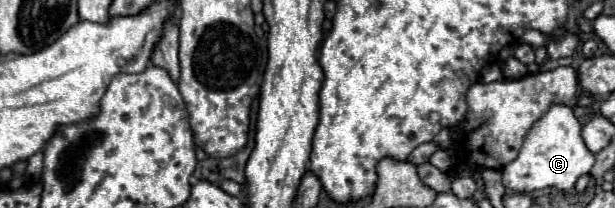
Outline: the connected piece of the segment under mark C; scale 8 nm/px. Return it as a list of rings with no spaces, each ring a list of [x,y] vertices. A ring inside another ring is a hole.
[[[552,104],[548,112],[530,128],[518,158],[502,168],[502,184],[514,192],[534,192],[548,186],[570,190],[580,176],[590,172],[592,166],[594,154],[582,142],[580,122],[576,120],[572,108],[564,104]]]

